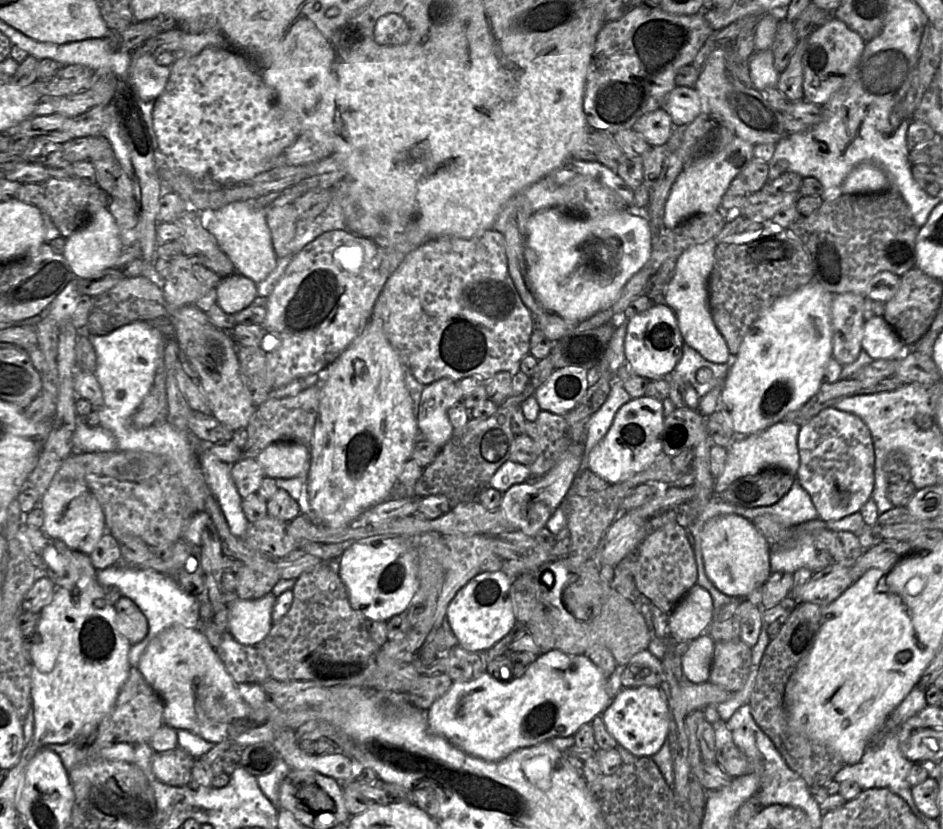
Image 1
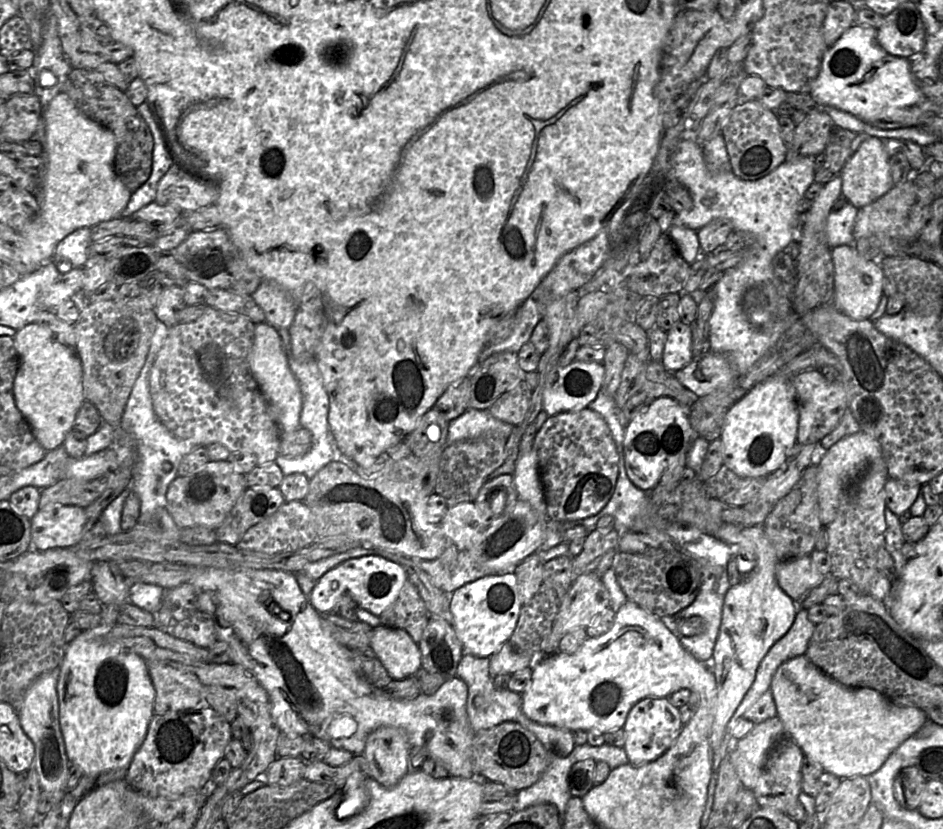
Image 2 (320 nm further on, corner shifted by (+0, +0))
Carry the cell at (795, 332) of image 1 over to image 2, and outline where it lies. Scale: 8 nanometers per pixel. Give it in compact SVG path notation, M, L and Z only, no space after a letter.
M769 377L729 407L720 440L723 465L741 477L767 477L786 461L796 444L798 409L791 380Z

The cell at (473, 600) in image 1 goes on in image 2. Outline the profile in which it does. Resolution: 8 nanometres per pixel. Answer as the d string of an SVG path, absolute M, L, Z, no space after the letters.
M513 571L488 574L456 589L450 594L451 622L464 651L480 657L495 654L510 640L522 606Z

